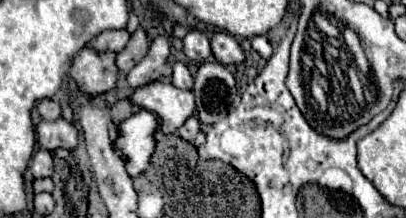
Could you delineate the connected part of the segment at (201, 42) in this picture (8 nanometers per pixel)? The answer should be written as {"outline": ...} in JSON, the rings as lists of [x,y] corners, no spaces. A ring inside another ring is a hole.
{"outline":[[[193,29],[193,31],[189,31],[185,37],[183,37],[183,53],[191,59],[191,61],[195,61],[195,63],[203,63],[203,61],[207,61],[209,59],[209,55],[211,55],[211,47],[209,47],[209,39],[201,33],[201,31],[197,31],[197,29]]]}

